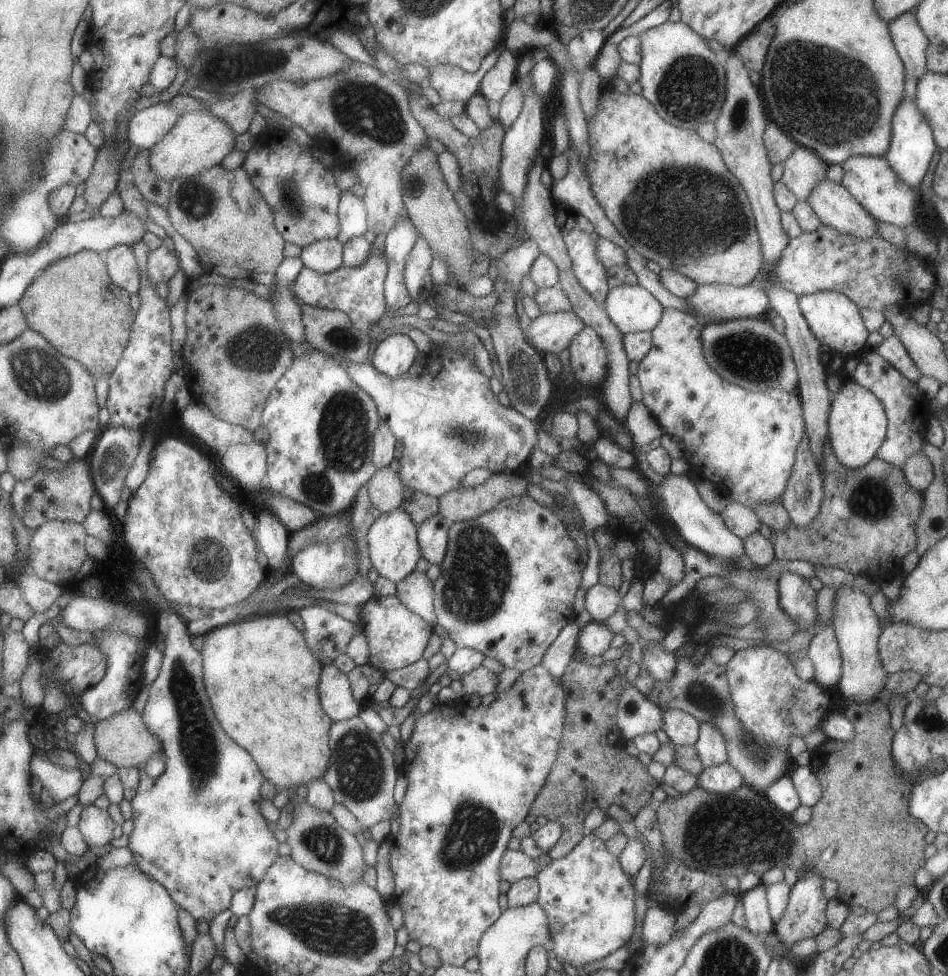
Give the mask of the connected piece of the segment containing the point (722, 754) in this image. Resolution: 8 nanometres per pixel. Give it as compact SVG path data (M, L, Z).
M699 722L697 742L694 746L703 768L711 768L727 760L728 753L723 736L707 722Z

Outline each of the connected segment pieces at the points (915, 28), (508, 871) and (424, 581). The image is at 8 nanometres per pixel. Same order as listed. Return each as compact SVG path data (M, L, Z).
M911 8L889 20L887 28L904 71L919 80L927 70L925 51L929 42L916 20L915 11L916 8Z
M506 849L499 858L499 878L513 883L523 878L533 878L540 870L535 859L519 850Z
M413 569L396 583L396 594L399 602L407 607L407 610L415 612L419 618L423 618L427 624L433 627L436 624L436 616L433 612L433 583L425 573Z

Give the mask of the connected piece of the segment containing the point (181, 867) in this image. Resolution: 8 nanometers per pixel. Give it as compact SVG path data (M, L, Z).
M133 561L129 566L143 599L159 612L157 638L165 646L159 676L149 686L141 714L147 732L153 734L161 744L161 750L154 756L163 761L164 770L154 778L146 774L143 765L138 769L139 782L135 796L128 801L132 810L130 819L133 828L127 848L137 868L159 882L178 908L189 912L193 920L211 926L213 916L229 908L233 893L240 888L255 887L278 857L278 842L268 828L269 822L259 812L259 803L262 801L259 786L264 778L252 756L221 730L203 688L202 655L191 645L192 637L187 634L186 623L170 602L159 594L153 576L143 565Z

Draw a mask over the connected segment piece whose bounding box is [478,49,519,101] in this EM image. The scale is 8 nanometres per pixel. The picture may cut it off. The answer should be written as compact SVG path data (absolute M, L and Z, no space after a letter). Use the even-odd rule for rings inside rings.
M507 49L502 51L495 63L485 72L478 86L478 92L488 101L500 101L509 90L515 76L519 58Z

